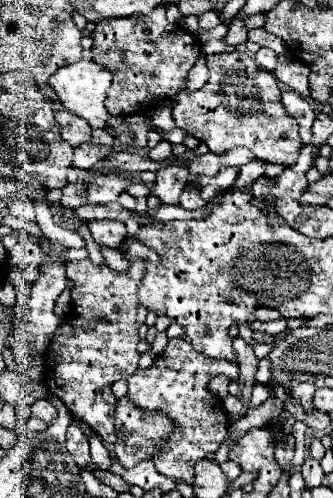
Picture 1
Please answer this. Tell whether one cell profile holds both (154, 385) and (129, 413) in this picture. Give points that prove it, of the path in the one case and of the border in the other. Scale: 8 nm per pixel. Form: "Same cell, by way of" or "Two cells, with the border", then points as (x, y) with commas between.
Two cells, with the border (126, 397), (129, 397), (129, 400), (141, 410), (166, 414), (172, 420), (172, 425)

